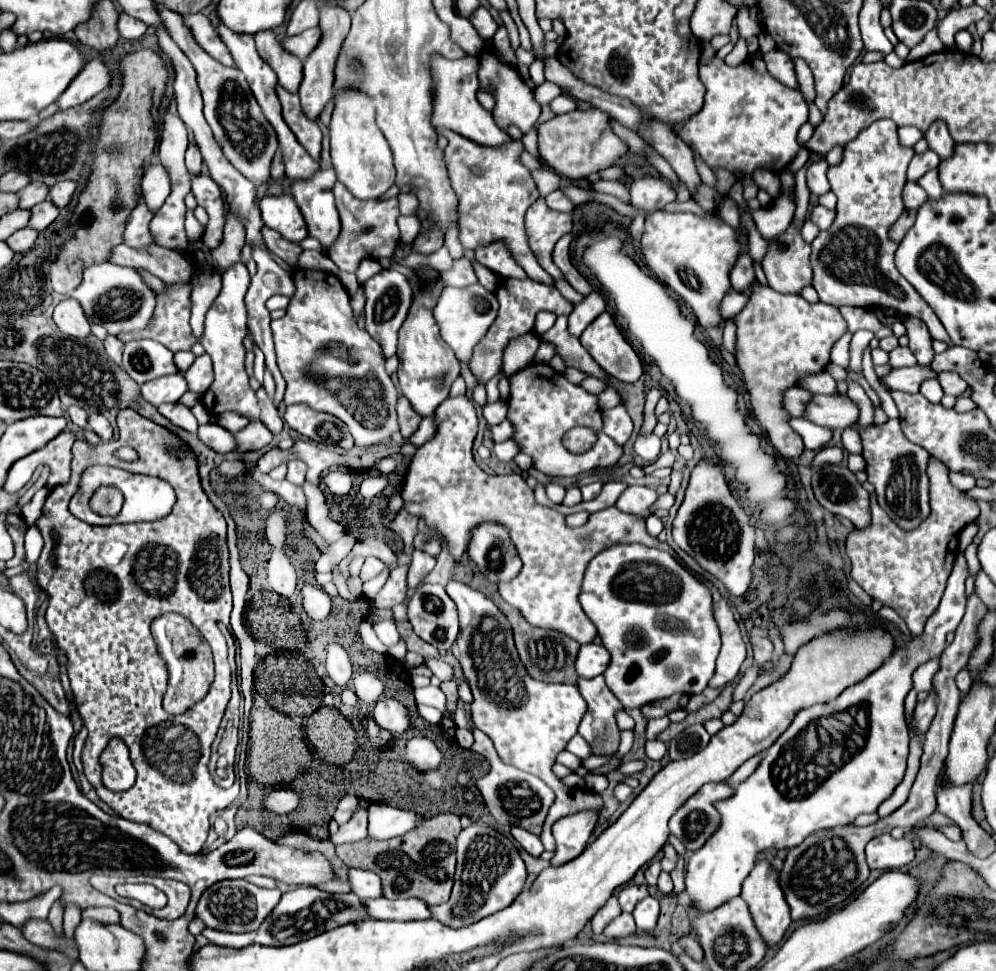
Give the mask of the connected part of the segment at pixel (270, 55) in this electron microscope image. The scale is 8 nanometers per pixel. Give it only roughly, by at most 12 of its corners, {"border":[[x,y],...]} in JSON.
{"border":[[271,30],[255,34],[259,56],[279,84],[299,92],[303,62],[285,52]]}

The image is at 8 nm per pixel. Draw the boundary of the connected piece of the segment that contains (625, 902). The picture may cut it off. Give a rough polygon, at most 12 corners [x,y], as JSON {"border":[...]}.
{"border":[[626,884],[619,892],[621,910],[633,906],[649,895],[645,884]]}

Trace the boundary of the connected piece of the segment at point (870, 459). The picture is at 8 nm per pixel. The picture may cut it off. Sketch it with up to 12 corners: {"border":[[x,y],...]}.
{"border":[[899,420],[859,426],[879,506],[905,530],[929,516],[931,454]]}

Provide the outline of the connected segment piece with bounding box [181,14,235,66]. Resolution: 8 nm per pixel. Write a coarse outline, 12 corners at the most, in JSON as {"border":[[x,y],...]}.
{"border":[[181,14],[195,42],[225,66],[235,66],[207,16]]}

